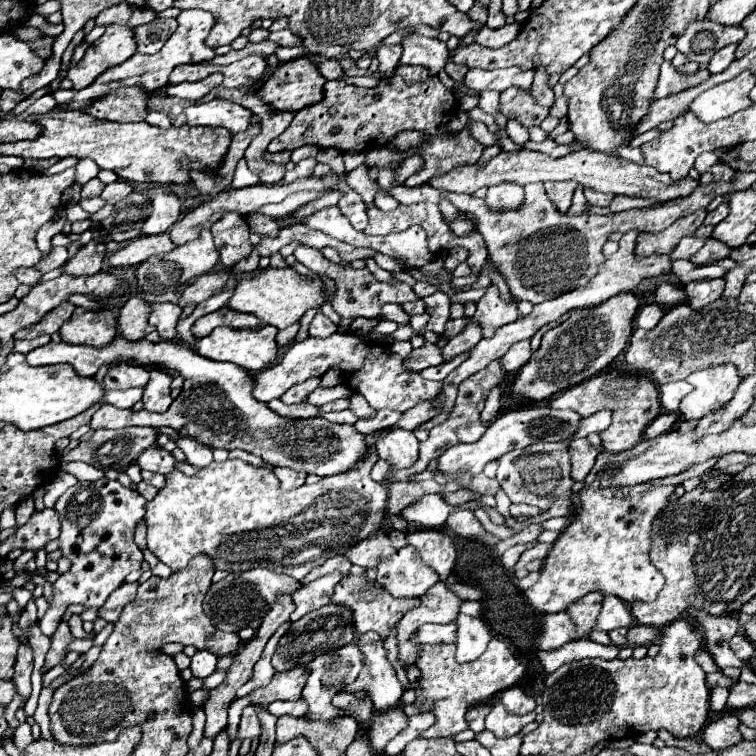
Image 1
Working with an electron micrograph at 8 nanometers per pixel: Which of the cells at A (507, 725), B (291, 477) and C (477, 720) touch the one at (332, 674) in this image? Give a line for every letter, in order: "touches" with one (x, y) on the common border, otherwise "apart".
A: apart
B: apart
C: apart

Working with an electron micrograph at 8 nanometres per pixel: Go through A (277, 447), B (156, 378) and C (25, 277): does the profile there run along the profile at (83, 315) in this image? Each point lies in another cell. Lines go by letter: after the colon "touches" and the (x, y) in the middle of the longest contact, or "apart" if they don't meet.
A: touches (89, 346)
B: apart
C: apart

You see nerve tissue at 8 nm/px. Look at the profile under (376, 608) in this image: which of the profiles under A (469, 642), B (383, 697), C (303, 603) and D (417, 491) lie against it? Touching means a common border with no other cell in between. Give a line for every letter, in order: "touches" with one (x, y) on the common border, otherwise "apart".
A: apart
B: touches (375, 632)
C: touches (335, 587)
D: apart

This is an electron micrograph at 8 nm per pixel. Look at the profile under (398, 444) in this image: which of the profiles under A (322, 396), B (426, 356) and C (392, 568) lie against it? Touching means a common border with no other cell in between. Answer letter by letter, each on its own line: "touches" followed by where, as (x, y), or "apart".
A: apart
B: apart
C: apart

